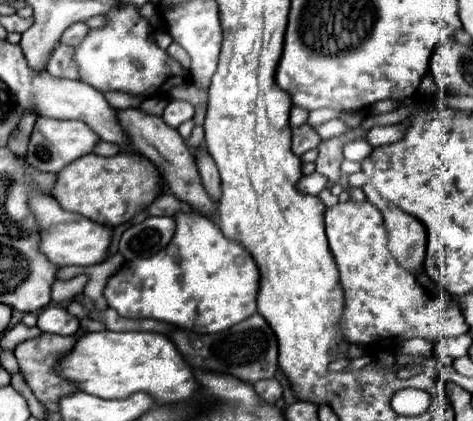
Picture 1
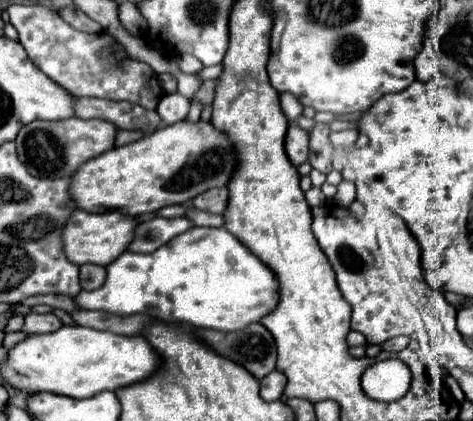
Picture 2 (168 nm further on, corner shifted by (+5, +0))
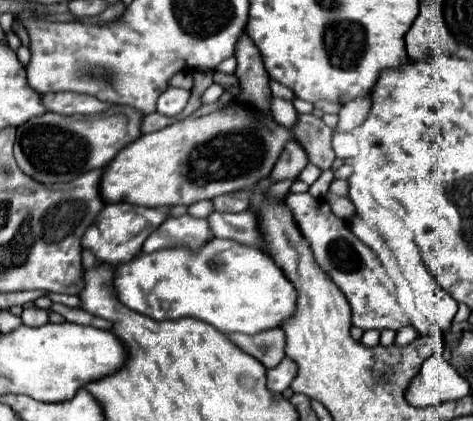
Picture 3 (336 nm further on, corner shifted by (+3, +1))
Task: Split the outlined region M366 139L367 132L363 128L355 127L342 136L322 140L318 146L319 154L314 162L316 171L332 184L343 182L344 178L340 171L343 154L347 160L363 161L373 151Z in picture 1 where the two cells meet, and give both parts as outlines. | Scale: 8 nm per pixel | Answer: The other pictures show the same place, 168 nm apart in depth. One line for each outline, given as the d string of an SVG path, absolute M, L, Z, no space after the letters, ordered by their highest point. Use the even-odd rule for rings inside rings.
M355 127L348 130L342 136L322 140L318 146L317 158L314 162L316 171L327 178L327 181L335 184L343 182L344 178L340 171L340 163L343 160L343 146L354 140L366 140L367 132L363 128Z
M354 140L354 142L349 142L346 146L343 146L345 158L353 160L353 162L363 161L371 154L371 151L373 151L373 148L366 140Z

